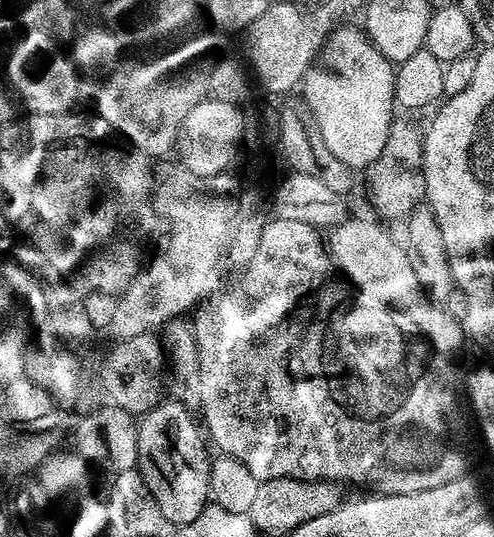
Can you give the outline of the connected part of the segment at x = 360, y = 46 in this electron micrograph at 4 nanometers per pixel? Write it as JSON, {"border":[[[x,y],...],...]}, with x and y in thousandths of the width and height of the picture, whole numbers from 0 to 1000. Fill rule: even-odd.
{"border":[[[700,50],[678,52],[662,69],[648,99],[648,119],[660,127],[630,123],[621,128],[607,173],[628,199],[634,236],[644,240],[644,255],[656,272],[664,272],[664,279],[711,317],[737,317],[761,302],[769,279],[777,279],[785,242],[802,222],[800,121],[757,89],[731,50]]]}

